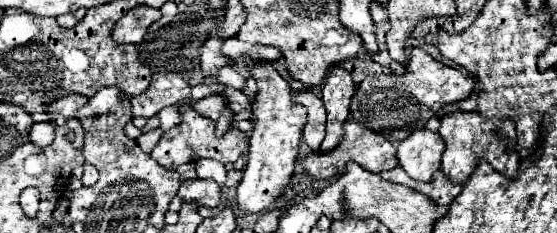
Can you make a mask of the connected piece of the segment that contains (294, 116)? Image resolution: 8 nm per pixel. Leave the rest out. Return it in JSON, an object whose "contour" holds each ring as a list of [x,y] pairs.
{"contour":[[[253,60],[249,66],[251,76],[257,82],[257,94],[251,98],[251,114],[255,122],[255,130],[249,138],[249,158],[245,166],[245,176],[237,186],[237,204],[239,216],[249,212],[261,212],[271,206],[271,202],[283,192],[293,174],[293,164],[297,158],[297,146],[307,122],[305,106],[293,102],[293,94],[297,94],[289,80],[285,80],[273,66],[271,60]]]}

